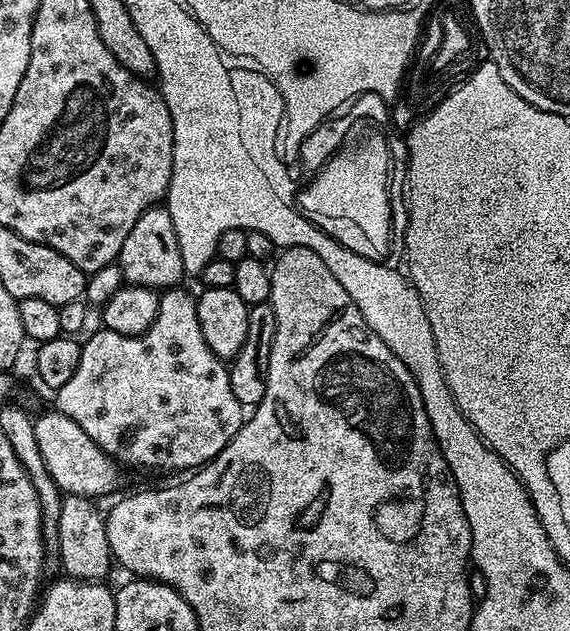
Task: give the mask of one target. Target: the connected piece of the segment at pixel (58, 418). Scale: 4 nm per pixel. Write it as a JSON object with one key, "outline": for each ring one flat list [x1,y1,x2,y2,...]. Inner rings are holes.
{"outline":[[51,409,34,419,36,445,40,445,40,457,44,457,44,465,56,481,58,490,66,495,79,495,85,499,97,500,98,495,106,495,118,487,119,464,110,455,106,455,72,417,63,411]]}

